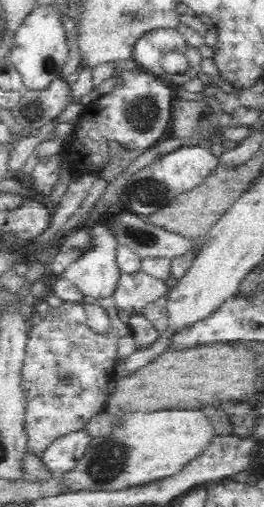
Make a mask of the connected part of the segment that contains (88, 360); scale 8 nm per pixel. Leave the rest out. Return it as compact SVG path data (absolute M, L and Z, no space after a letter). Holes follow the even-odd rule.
M83 294L77 302L63 300L59 306L49 307L37 324L28 326L20 384L27 405L24 414L27 453L41 454L55 438L81 431L89 418L106 412L112 396L107 391L109 382L117 378L117 340L127 334L133 335L133 328L121 320L111 295ZM83 302L103 306L111 318L111 330L104 334L93 332L87 326Z

